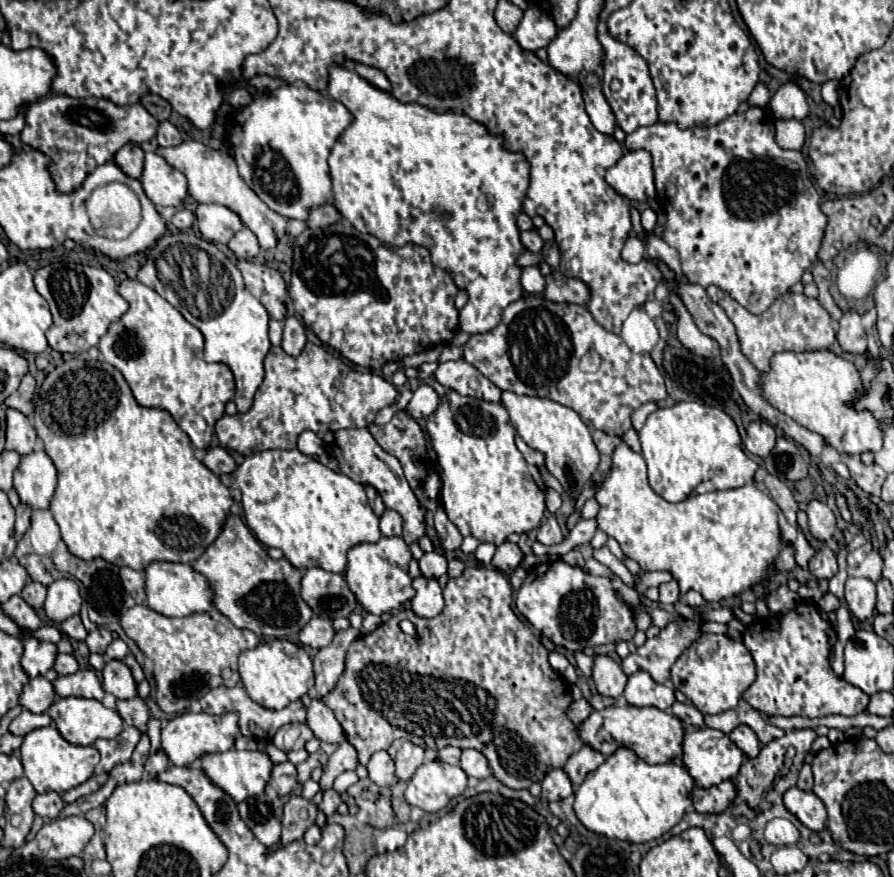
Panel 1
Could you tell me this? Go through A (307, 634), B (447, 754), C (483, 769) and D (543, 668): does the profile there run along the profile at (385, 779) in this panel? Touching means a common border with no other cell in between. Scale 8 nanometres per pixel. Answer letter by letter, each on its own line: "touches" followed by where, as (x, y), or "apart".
A: apart
B: apart
C: apart
D: touches (376, 752)

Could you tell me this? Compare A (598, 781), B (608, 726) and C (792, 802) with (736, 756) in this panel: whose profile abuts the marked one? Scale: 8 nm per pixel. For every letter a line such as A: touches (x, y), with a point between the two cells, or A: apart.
A: touches (690, 776)
B: touches (681, 741)
C: apart

